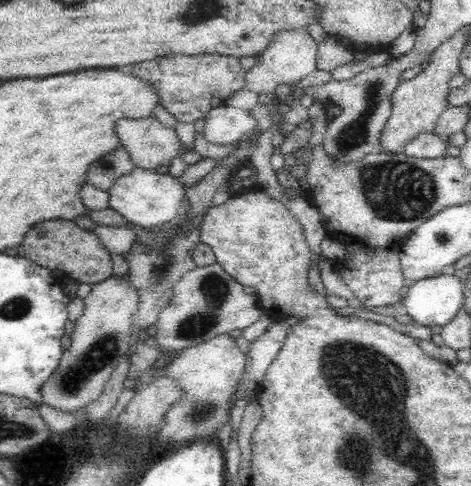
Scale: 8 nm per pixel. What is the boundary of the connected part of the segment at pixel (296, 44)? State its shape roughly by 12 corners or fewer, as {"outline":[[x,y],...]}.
{"outline":[[306,28],[276,30],[245,76],[256,93],[317,70]]}

